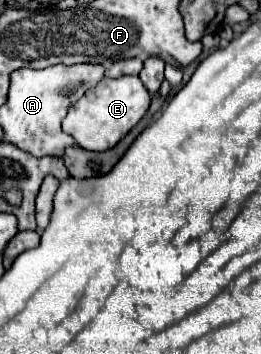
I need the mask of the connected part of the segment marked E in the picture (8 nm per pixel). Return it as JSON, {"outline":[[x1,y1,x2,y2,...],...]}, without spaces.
{"outline":[[137,76,103,78,69,108,67,116,63,118,63,132,73,136,75,144,85,150,105,152,113,148,147,114,149,104,151,96]]}

